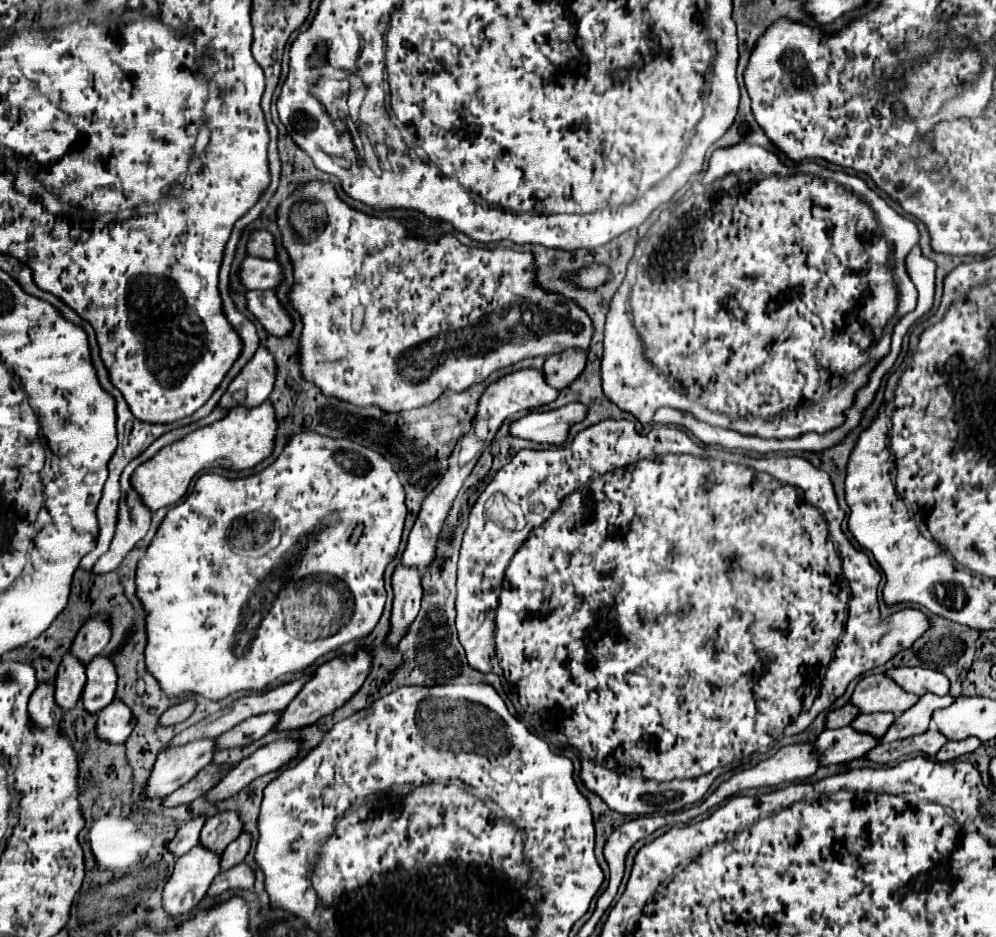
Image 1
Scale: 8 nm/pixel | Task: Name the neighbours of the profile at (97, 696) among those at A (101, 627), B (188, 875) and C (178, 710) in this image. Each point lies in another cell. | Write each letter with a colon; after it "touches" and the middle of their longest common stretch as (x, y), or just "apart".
A: touches (93, 659)
B: apart
C: apart

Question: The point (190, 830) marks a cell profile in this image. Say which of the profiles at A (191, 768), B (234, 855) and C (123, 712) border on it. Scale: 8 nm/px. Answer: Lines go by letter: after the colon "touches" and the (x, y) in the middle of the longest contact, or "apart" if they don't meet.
A: apart
B: apart
C: apart

